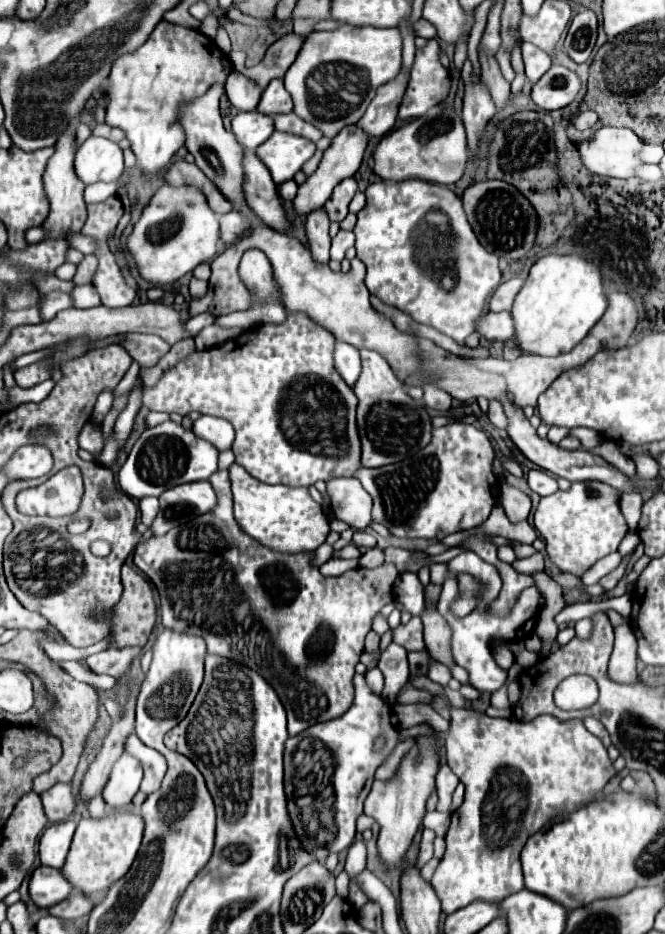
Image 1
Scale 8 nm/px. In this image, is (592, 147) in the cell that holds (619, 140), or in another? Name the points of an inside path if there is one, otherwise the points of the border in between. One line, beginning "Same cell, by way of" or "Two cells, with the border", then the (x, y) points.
Same cell, by way of (606, 144)

